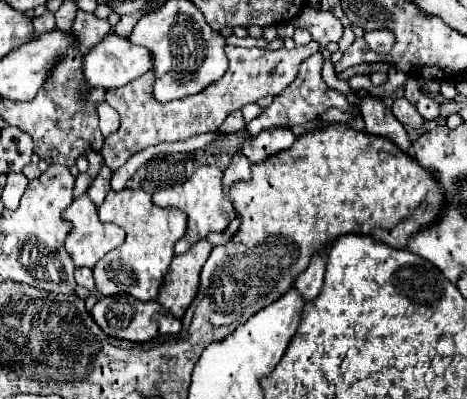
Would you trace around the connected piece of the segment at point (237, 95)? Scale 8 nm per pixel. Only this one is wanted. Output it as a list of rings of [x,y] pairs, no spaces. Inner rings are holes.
[[[311,41],[307,47],[293,47],[293,49],[281,47],[277,51],[227,45],[225,53],[231,65],[227,75],[223,75],[219,83],[211,83],[211,87],[203,89],[199,95],[191,95],[187,99],[169,101],[169,103],[159,103],[153,97],[155,71],[149,71],[147,75],[127,83],[125,87],[109,89],[105,93],[105,99],[121,115],[121,127],[113,135],[109,135],[103,143],[101,155],[105,165],[111,171],[117,171],[121,165],[125,165],[125,161],[131,155],[139,153],[149,145],[157,145],[163,141],[181,141],[193,135],[219,131],[219,123],[223,123],[231,111],[237,111],[267,95],[279,95],[285,87],[289,87],[299,73],[297,67],[317,51],[319,51],[319,45],[315,41]]]

